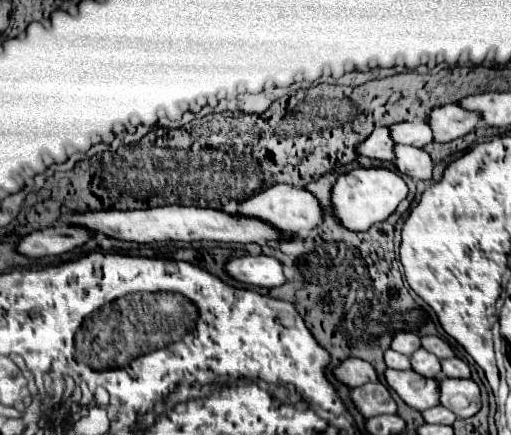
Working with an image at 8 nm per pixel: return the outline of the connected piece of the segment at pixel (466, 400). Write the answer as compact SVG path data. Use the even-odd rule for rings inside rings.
M442 378L438 380L440 406L450 408L460 418L470 418L480 410L480 388L474 380Z

